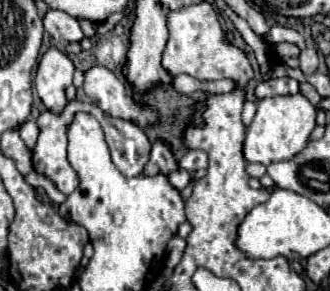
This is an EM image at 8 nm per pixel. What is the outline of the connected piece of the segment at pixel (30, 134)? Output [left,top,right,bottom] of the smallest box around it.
[19,120,39,149]

